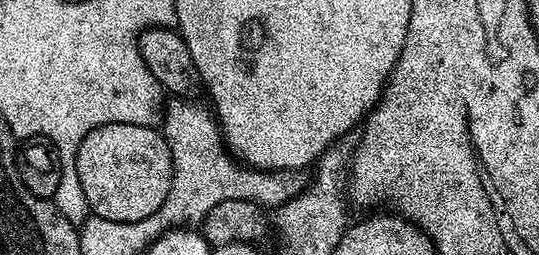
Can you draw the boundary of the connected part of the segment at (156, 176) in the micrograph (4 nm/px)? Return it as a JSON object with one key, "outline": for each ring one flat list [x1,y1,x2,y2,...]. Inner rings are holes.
{"outline":[[106,123,81,140,76,172,93,215,114,222,142,221,158,212,171,188,171,151,159,129]]}

